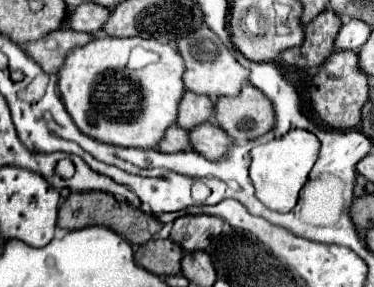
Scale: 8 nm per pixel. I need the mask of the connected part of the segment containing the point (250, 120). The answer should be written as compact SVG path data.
M243 85L239 95L215 101L215 121L231 141L253 141L273 127L273 105L257 87Z

